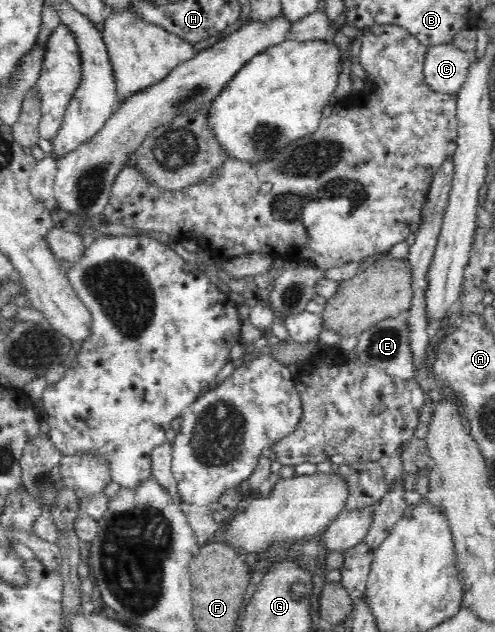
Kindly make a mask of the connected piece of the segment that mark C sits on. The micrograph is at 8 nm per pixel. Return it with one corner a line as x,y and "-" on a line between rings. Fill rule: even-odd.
453,43
428,47
424,62
425,82
435,92
458,93
467,82
472,55

